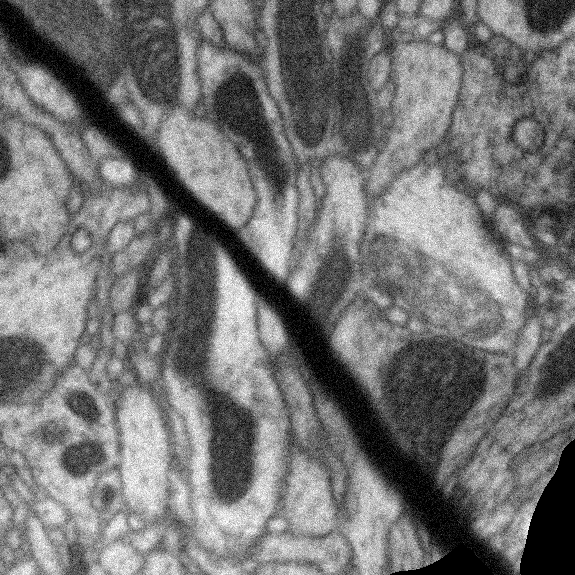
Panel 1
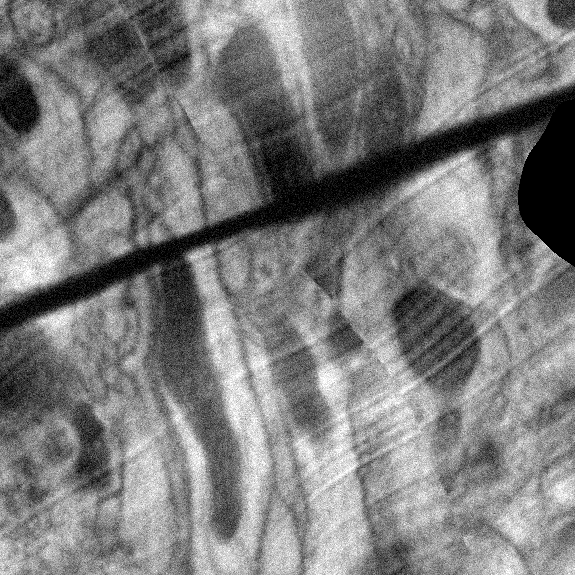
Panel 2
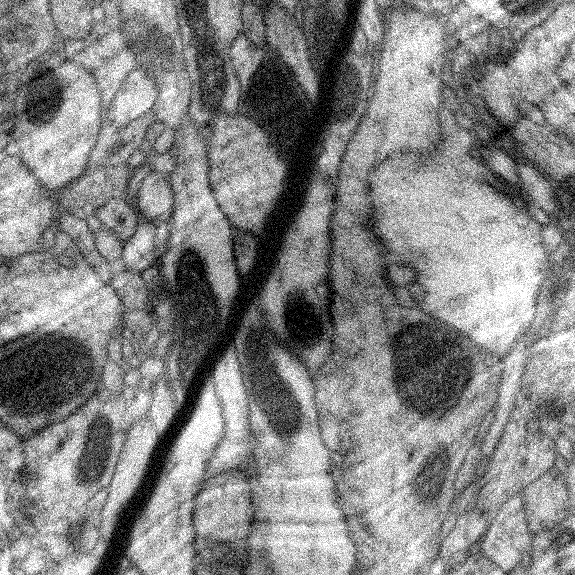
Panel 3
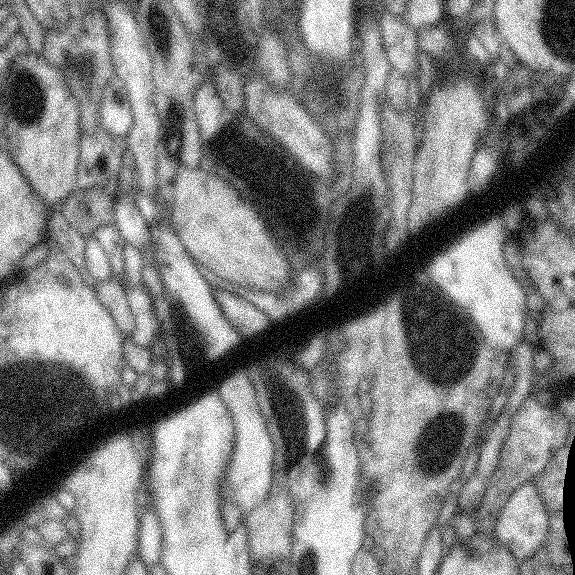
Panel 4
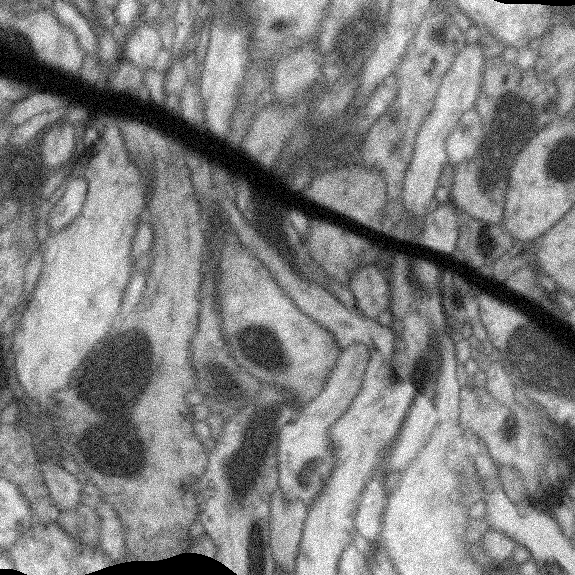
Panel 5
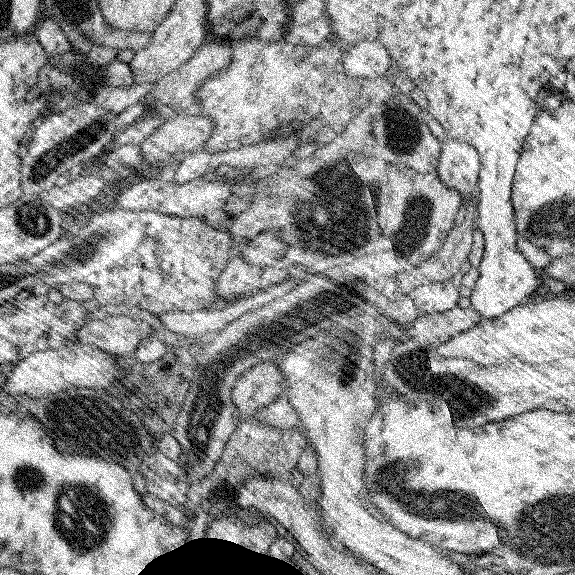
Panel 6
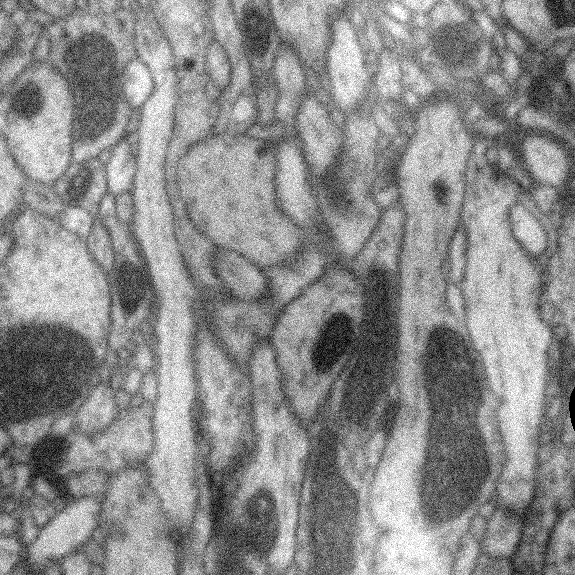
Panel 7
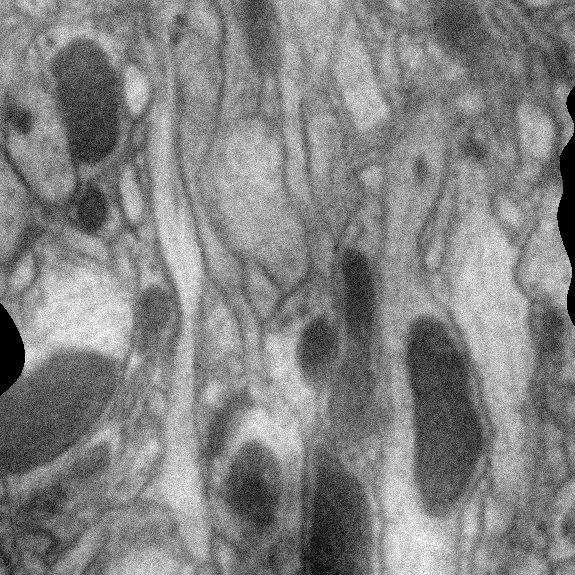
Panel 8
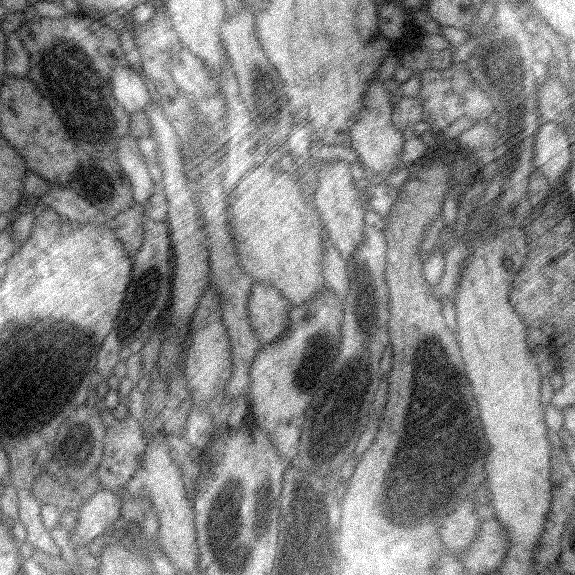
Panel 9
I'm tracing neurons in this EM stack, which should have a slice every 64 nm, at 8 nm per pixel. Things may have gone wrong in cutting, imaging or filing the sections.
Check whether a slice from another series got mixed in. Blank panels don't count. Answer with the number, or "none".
6

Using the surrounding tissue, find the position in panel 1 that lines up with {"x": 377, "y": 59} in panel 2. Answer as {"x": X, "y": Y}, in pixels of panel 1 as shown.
{"x": 350, "y": 91}

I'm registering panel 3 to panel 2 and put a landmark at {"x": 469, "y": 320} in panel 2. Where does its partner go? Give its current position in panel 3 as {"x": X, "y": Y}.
{"x": 471, "y": 350}

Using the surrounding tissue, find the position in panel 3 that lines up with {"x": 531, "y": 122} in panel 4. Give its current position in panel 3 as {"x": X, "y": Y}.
{"x": 497, "y": 70}

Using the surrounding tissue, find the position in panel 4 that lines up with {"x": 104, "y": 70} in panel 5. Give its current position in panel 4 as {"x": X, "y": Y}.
{"x": 473, "y": 27}

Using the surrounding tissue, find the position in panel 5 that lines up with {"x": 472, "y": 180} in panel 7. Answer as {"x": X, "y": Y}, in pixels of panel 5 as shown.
{"x": 120, "y": 152}

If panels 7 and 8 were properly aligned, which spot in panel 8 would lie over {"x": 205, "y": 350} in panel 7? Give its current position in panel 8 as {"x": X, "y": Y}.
{"x": 203, "y": 327}

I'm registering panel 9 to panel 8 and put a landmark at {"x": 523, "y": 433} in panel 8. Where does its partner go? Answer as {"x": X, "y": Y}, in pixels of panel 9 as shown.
{"x": 528, "y": 451}

